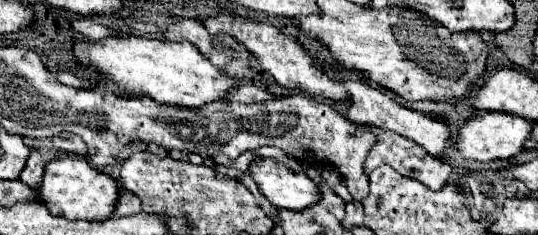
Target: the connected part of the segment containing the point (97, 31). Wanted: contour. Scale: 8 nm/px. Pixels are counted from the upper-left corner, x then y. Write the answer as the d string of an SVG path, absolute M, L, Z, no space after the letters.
M74 19L74 21L68 21L70 23L70 29L88 37L88 39L102 39L106 35L120 35L118 31L112 31L108 27L102 27L98 23L94 23L92 19Z

